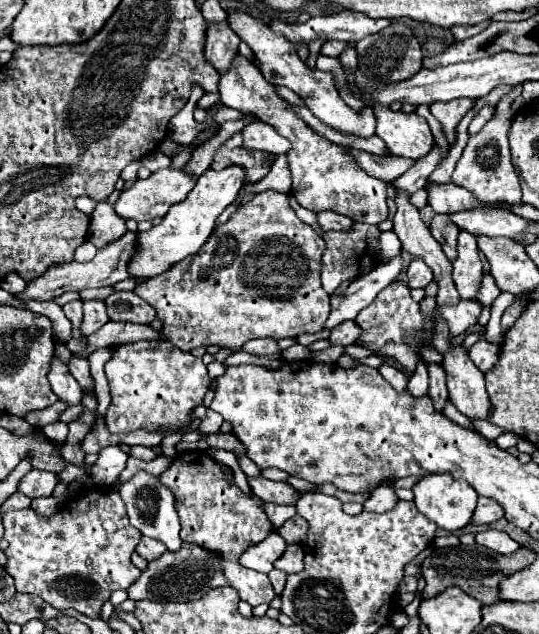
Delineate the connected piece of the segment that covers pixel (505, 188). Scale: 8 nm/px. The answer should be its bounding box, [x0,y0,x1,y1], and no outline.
[452,85,522,203]

